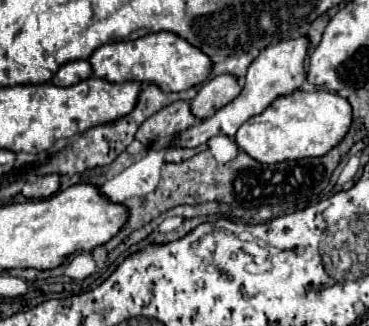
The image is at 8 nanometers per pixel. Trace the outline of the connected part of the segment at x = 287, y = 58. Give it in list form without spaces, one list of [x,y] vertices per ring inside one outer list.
[[[296,37],[296,39],[278,41],[276,45],[262,49],[260,55],[248,67],[240,95],[232,103],[228,103],[226,107],[216,111],[212,117],[198,121],[194,127],[180,133],[176,145],[178,147],[198,147],[198,145],[206,143],[210,137],[216,137],[216,135],[230,135],[232,137],[240,129],[242,123],[246,123],[252,115],[258,115],[260,111],[264,111],[274,99],[298,91],[300,85],[306,81],[304,59],[308,55],[308,47],[310,47],[308,37]]]

